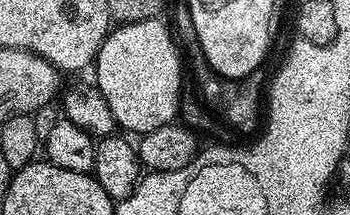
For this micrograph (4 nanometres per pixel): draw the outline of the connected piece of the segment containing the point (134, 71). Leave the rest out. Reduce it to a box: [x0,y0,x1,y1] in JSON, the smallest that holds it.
[95,18,183,136]

